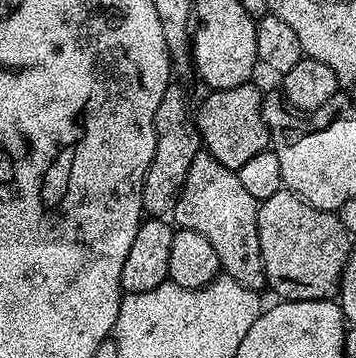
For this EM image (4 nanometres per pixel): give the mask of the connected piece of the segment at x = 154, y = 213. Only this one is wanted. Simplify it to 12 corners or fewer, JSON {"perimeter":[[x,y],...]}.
{"perimeter":[[184,89],[155,109],[155,157],[143,181],[146,216],[172,216],[203,151]]}

